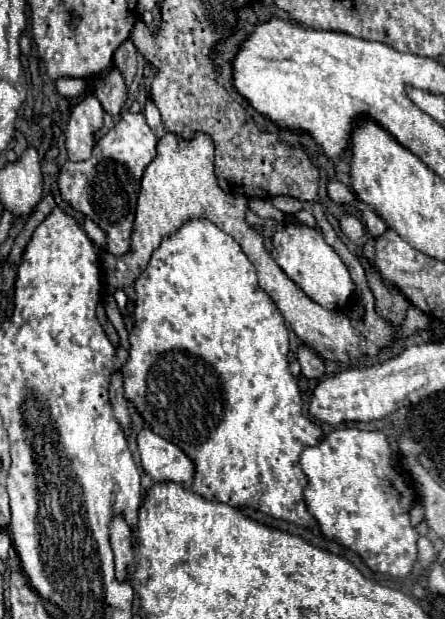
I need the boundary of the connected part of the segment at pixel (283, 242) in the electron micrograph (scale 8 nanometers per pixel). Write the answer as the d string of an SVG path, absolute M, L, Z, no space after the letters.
M288 224L274 234L272 242L272 258L286 272L286 276L294 280L316 304L326 310L338 310L340 306L344 306L342 302L350 302L354 294L354 282L350 278L350 272L340 260L340 256L324 242L320 230Z

